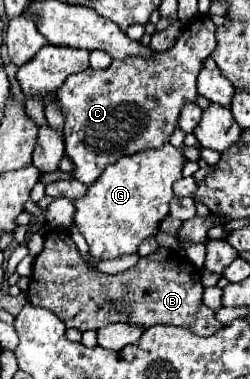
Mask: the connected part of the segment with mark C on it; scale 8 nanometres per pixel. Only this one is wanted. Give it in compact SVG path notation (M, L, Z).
M200 16L184 28L174 48L150 62L144 58L112 60L106 70L88 68L66 78L56 100L64 114L66 156L74 164L70 174L78 182L90 186L108 164L144 148L160 148L170 138L182 106L198 96L194 82L202 62L212 54L214 32L216 24Z

